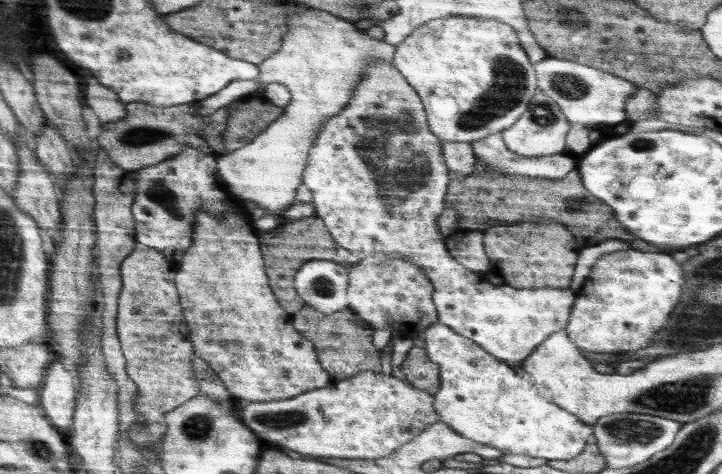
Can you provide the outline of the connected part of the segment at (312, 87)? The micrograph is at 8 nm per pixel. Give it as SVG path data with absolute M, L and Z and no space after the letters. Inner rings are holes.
M302 5L302 8L302 11L288 15L288 31L280 51L258 65L258 77L254 80L232 80L222 90L202 100L196 109L202 118L206 118L218 108L237 102L242 95L258 90L258 86L275 82L288 88L291 100L279 119L246 146L216 157L219 176L232 196L258 203L260 209L272 212L293 208L295 193L303 185L308 151L312 149L320 125L346 106L354 95L358 79L366 71L368 61L384 59L393 63L396 50L386 41L368 38L353 22L308 5Z

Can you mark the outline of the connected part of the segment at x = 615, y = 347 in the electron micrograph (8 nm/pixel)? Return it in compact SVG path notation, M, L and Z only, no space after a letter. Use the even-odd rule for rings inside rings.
M620 250L602 255L591 268L590 275L585 278L583 285L576 292L576 300L572 308L571 318L564 326L568 337L580 350L589 353L600 353L603 356L610 353L626 353L638 350L648 345L652 337L658 334L670 314L680 301L684 290L682 268L668 254L652 254L638 250Z

